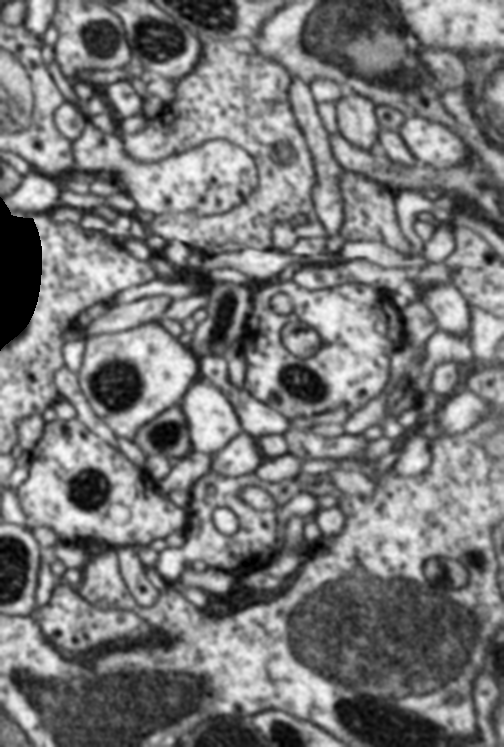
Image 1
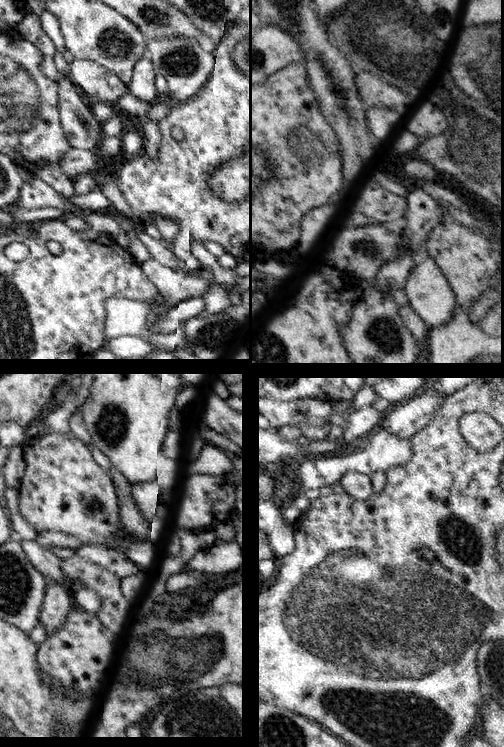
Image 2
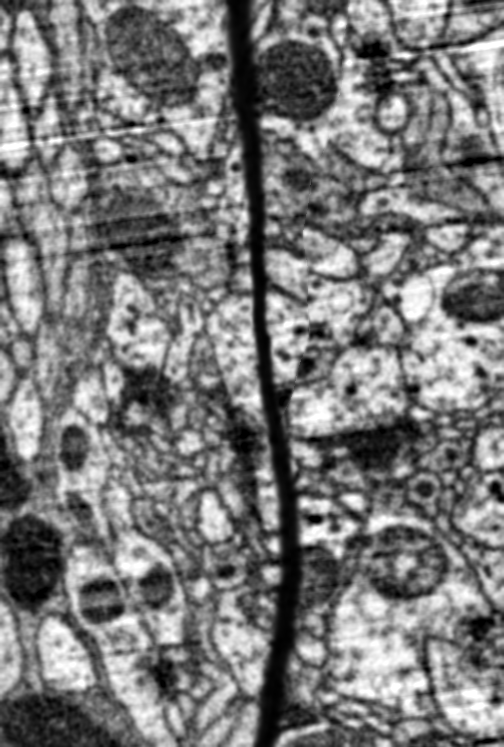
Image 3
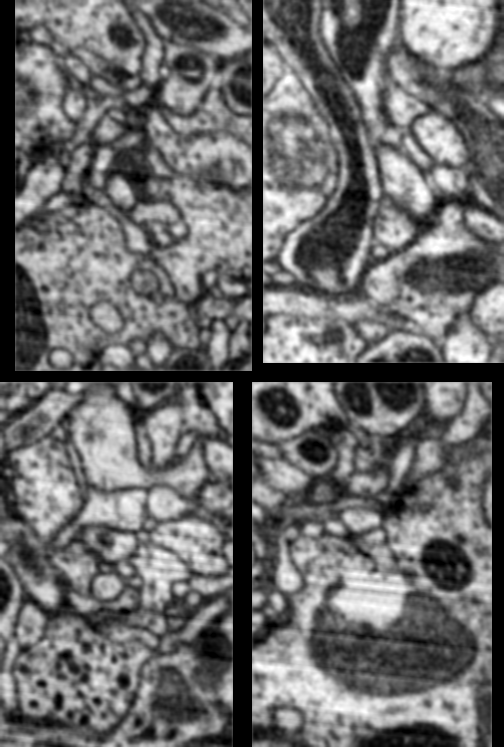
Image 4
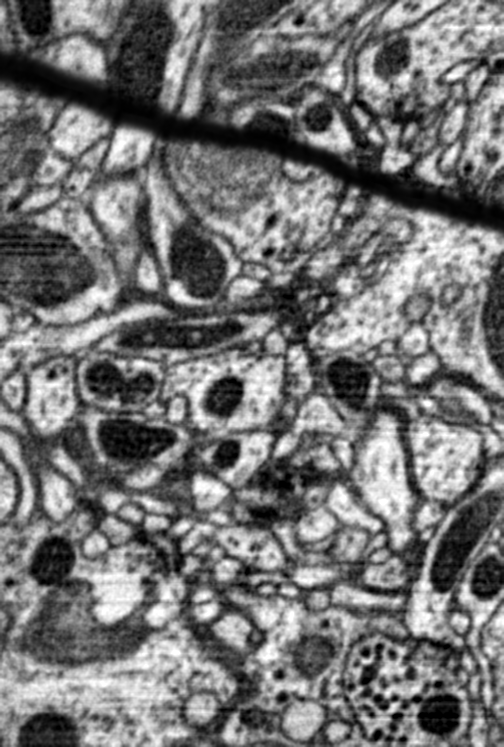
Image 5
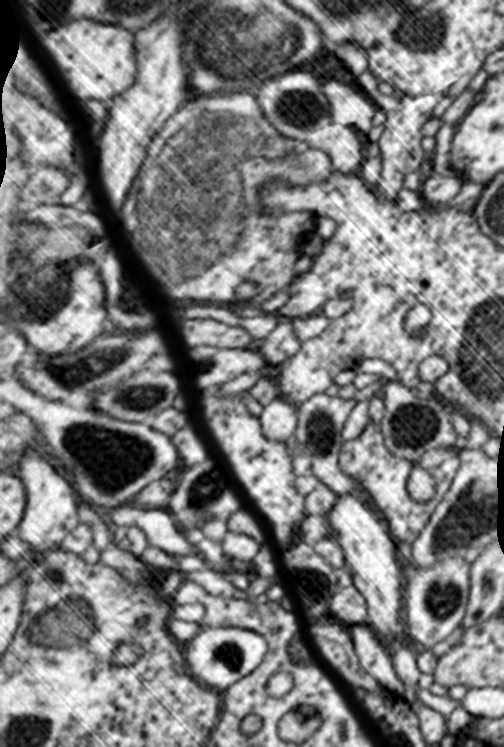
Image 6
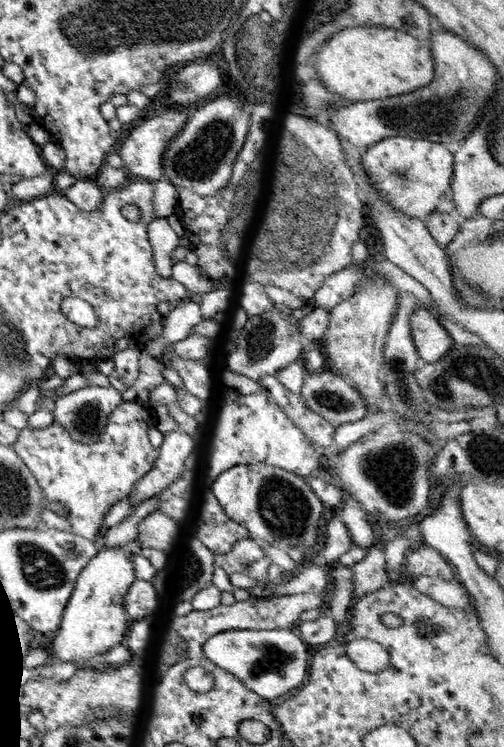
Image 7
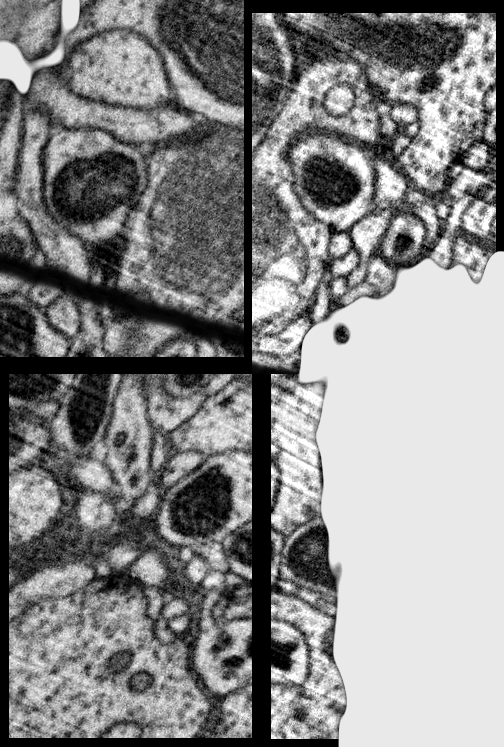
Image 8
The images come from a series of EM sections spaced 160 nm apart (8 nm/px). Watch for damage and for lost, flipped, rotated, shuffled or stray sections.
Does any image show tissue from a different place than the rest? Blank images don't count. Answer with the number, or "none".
3

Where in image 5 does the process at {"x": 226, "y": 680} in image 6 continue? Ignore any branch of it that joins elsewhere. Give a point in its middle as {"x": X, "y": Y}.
{"x": 232, "y": 631}

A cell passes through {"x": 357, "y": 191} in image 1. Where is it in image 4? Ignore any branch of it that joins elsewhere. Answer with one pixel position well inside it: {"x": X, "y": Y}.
{"x": 393, "y": 228}

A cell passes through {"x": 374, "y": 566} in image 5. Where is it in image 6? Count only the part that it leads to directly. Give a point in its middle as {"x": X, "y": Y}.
{"x": 348, "y": 606}

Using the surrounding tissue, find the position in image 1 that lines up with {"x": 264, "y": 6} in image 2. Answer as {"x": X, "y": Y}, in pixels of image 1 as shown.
{"x": 242, "y": 24}

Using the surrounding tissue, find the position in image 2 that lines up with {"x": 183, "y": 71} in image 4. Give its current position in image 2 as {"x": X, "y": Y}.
{"x": 176, "y": 81}

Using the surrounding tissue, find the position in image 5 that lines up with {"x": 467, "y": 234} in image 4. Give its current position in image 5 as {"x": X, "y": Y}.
{"x": 55, "y": 222}

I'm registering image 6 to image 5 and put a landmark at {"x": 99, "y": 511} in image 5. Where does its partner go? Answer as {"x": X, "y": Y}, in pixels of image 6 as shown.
{"x": 100, "y": 518}

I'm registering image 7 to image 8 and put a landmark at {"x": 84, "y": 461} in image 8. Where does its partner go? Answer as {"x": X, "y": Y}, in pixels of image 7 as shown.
{"x": 418, "y": 480}

